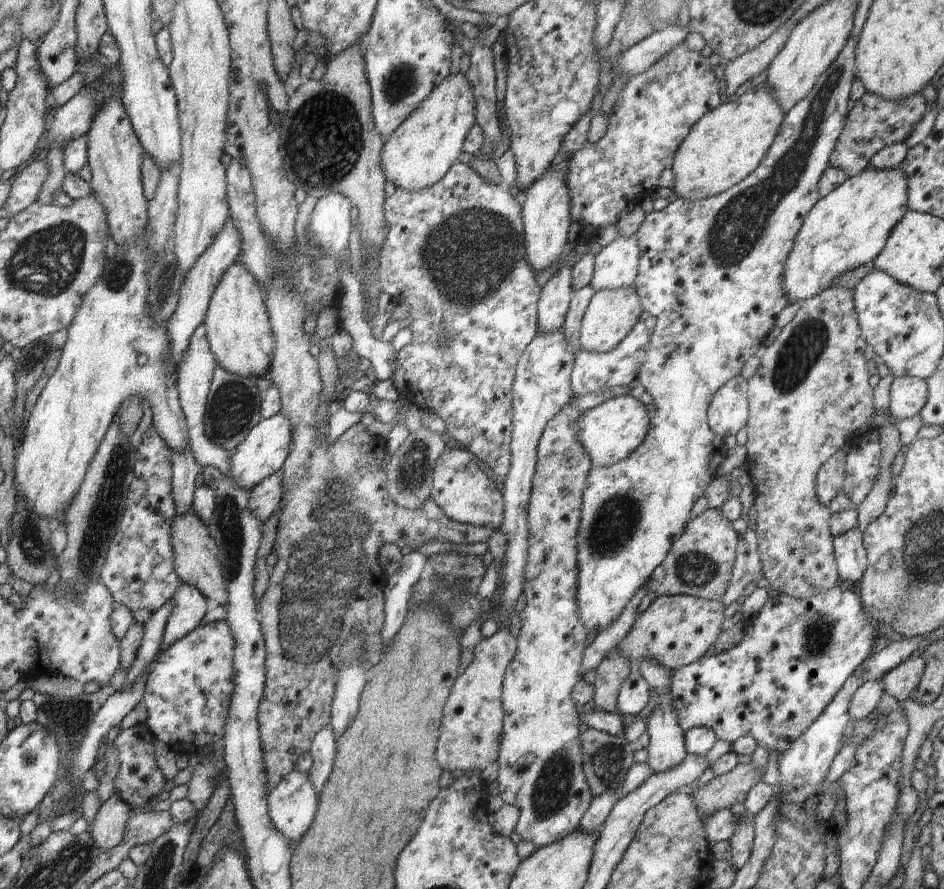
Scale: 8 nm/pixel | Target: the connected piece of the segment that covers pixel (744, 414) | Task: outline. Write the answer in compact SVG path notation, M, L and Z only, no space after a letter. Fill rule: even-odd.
M738 375L721 386L712 397L707 410L707 423L714 434L736 436L749 417L747 380Z

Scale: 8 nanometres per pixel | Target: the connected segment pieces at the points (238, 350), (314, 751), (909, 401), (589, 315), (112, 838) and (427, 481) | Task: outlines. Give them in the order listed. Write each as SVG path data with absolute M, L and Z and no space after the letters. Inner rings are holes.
M235 262L229 266L215 287L204 324L210 350L217 364L225 371L255 380L268 376L275 340L267 315L264 292L241 263Z
M330 726L324 727L315 734L310 753L313 763L307 774L308 780L312 783L313 789L318 792L317 796L320 796L332 772L332 762L336 756L336 736Z
M911 376L893 377L889 397L892 417L896 420L910 418L924 408L928 398L926 381Z
M632 288L596 291L585 310L580 329L580 342L584 350L591 353L605 353L616 348L639 321L643 308L640 297Z
M116 793L101 804L91 826L90 835L92 842L102 852L122 842L131 809Z
M422 426L419 430L409 433L402 446L390 456L391 460L387 464L387 493L398 506L414 510L426 499L430 499L433 468L447 447L444 436Z

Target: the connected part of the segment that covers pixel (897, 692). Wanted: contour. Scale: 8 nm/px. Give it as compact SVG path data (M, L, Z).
M912 655L904 659L894 669L885 672L880 678L880 682L884 692L892 695L898 701L903 701L920 684L924 671L924 657Z

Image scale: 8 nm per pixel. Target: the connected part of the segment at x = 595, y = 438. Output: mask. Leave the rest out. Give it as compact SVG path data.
M622 395L585 411L577 423L577 439L588 453L592 466L609 467L628 458L642 444L650 426L650 417L642 402Z

